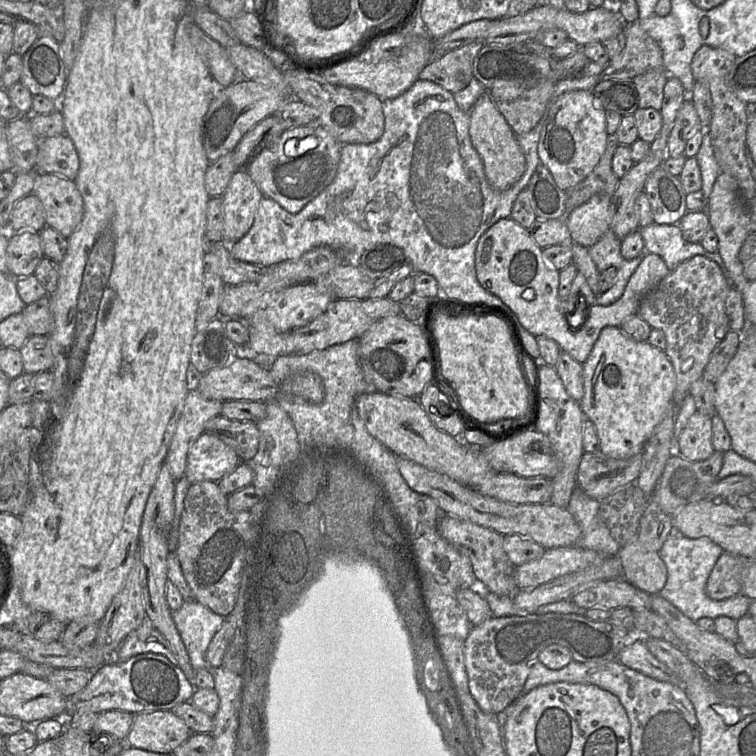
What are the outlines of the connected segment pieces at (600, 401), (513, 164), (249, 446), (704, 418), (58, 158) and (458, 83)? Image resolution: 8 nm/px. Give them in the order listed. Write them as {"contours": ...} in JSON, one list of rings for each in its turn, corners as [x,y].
{"contours":[[[[607,326],[583,364],[583,379],[584,396],[580,405],[585,417],[596,427],[601,452],[613,459],[628,459],[642,453],[645,442],[671,405],[676,387],[676,375],[664,350],[648,341],[630,338],[621,327]]],[[[487,91],[478,97],[469,115],[469,136],[481,157],[488,182],[497,190],[508,189],[520,179],[526,169],[526,160],[518,144],[517,135],[512,131]]],[[[216,416],[205,425],[205,432],[210,432],[234,449],[242,461],[252,459],[258,451],[260,433],[253,421],[230,420]]],[[[697,410],[679,434],[675,452],[689,461],[703,461],[714,453],[712,416]]],[[[65,133],[39,139],[36,169],[74,181],[79,170],[79,157],[72,140]]],[[[473,42],[433,58],[420,72],[420,80],[432,81],[453,94],[473,77],[473,61],[485,43]]]]}

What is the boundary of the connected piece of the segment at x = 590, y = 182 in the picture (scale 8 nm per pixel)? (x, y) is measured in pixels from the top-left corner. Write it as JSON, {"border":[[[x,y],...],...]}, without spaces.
{"border":[[[616,134],[608,135],[605,151],[592,172],[565,191],[566,215],[596,194],[614,194],[620,180],[612,169],[613,155],[618,145]]]}

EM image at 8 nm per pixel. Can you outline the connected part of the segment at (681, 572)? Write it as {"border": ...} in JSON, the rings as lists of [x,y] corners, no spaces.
{"border":[[[673,528],[659,550],[660,558],[667,568],[667,581],[659,595],[694,622],[703,617],[715,619],[719,616],[737,621],[746,615],[753,601],[747,595],[739,593],[727,599],[713,600],[706,594],[708,578],[722,552],[723,549],[708,537],[689,538],[674,532]]]}

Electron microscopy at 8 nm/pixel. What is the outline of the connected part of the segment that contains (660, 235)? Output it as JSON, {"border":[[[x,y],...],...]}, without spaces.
{"border":[[[653,222],[648,226],[639,227],[639,231],[644,241],[645,251],[661,256],[670,271],[675,270],[686,260],[702,255],[716,262],[729,279],[729,273],[720,254],[717,251],[713,252],[713,255],[706,253],[701,243],[686,241],[678,224],[667,225]]]}

